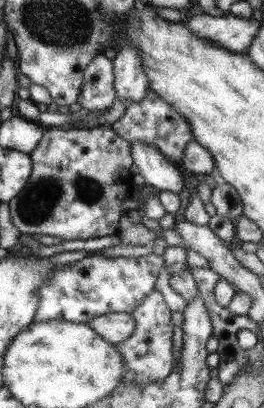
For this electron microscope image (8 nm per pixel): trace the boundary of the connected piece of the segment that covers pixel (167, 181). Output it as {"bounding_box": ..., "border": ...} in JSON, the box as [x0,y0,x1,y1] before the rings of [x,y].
{"bounding_box":[130,141,185,196],"border":[[[134,141],[131,143],[130,152],[138,174],[143,178],[141,182],[157,189],[158,192],[169,191],[177,196],[183,193],[185,181],[181,173],[177,171],[174,163],[152,145]]]}

